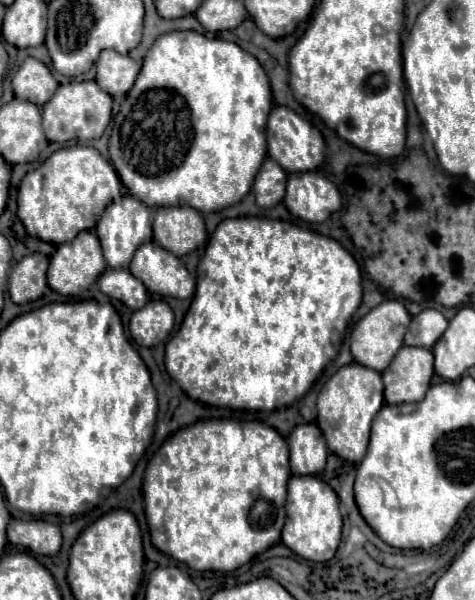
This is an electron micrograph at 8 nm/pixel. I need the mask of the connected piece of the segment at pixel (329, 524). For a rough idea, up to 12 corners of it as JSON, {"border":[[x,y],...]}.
{"border":[[290,477],[282,543],[330,561],[342,515],[332,487]]}

